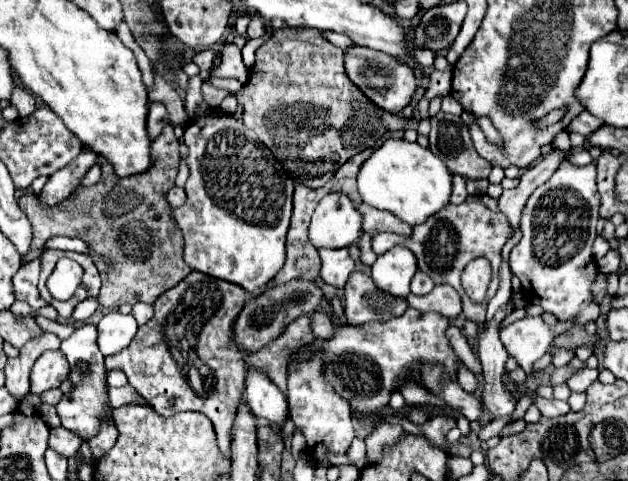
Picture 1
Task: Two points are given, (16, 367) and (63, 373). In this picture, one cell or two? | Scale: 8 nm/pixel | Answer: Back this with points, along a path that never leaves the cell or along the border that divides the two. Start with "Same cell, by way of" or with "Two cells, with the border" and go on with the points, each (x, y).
Two cells, with the border (30, 393), (30, 375), (39, 356), (47, 350), (60, 349)

